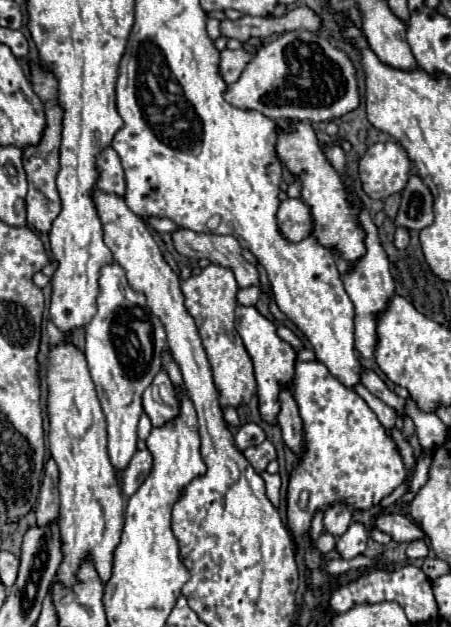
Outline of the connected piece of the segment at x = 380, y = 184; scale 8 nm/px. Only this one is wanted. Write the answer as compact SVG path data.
M377 142L359 162L363 190L373 200L385 200L405 188L413 162L399 142Z

